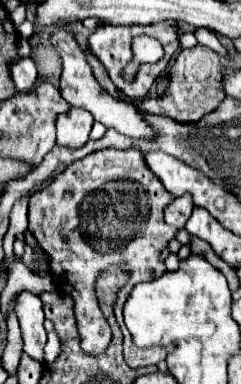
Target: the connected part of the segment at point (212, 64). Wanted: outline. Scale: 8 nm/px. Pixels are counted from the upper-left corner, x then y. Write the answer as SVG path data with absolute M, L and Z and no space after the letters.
M195 45L193 49L183 49L169 70L169 87L167 93L161 97L145 97L139 103L139 109L151 115L163 115L173 121L181 123L197 123L207 113L217 109L223 101L223 87L221 87L221 57L205 45Z

